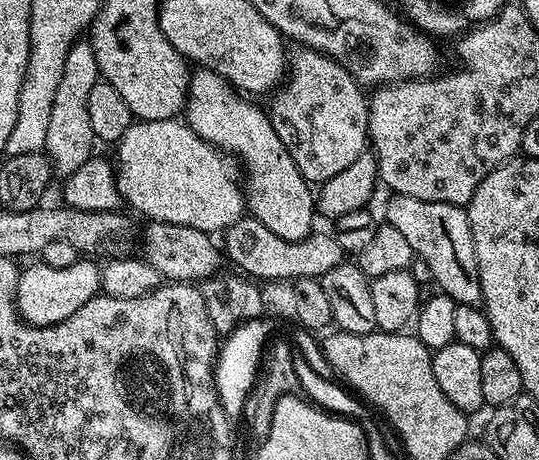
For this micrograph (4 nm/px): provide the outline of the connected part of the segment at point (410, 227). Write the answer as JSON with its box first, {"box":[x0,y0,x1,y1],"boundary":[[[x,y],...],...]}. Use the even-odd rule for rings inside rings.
{"box":[384,194,481,306],"boundary":[[[393,194],[390,199],[385,206],[384,221],[391,228],[396,228],[407,240],[407,244],[411,244],[414,255],[431,267],[436,289],[458,306],[481,306],[481,281],[468,209],[431,200],[415,200],[415,196],[402,194]]]}

